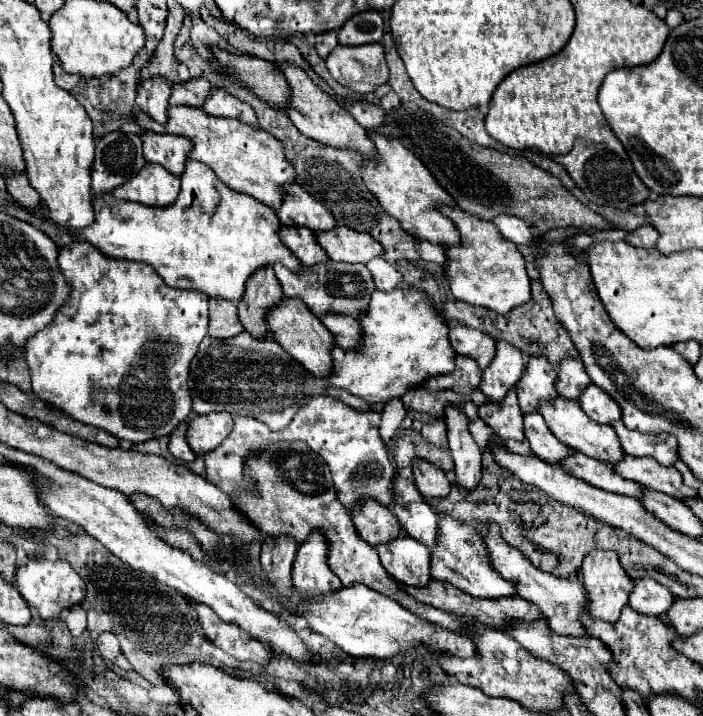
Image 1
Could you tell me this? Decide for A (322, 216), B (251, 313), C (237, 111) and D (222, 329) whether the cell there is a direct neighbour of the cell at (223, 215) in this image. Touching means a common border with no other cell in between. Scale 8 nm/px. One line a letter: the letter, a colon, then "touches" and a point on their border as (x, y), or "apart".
A: touches (277, 217)
B: touches (248, 278)
C: apart
D: touches (223, 298)

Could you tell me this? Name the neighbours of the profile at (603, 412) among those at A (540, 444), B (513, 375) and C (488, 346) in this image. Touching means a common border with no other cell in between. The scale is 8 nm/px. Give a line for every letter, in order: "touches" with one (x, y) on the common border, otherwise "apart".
A: apart
B: apart
C: apart

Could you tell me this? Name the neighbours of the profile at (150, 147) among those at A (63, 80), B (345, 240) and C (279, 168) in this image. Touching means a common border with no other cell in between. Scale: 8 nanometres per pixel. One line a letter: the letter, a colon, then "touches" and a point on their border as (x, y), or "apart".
A: apart
B: apart
C: touches (173, 134)

